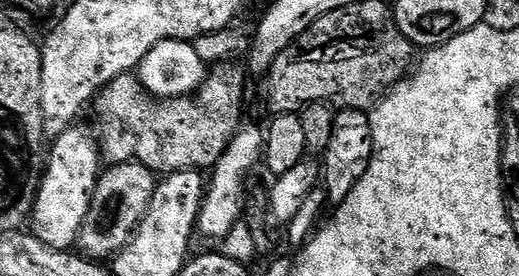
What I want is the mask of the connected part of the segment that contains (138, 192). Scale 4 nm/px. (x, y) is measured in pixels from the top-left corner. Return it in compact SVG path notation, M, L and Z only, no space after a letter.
M126 163L106 168L97 181L92 205L80 229L82 251L89 257L112 258L120 253L132 241L141 220L147 215L158 186L158 174L147 165Z

